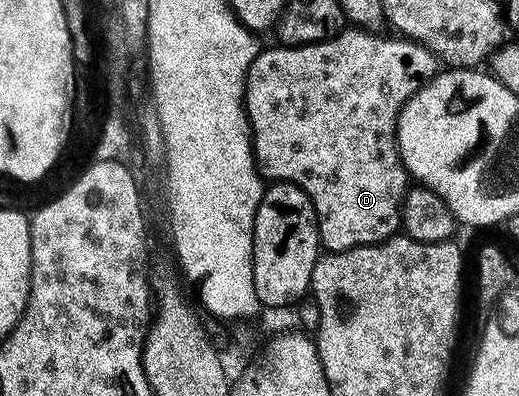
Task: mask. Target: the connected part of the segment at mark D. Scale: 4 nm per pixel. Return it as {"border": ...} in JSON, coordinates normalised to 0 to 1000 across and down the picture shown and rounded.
{"border":[[[674,78],[661,98],[636,114],[617,114],[613,124],[586,124],[580,131],[559,131],[555,139],[518,139],[493,174],[486,207],[486,270],[491,278],[491,306],[499,318],[499,386],[507,399],[513,429],[536,460],[576,472],[607,533],[615,563],[618,614],[628,631],[655,634],[686,619],[713,619],[751,596],[759,586],[765,548],[765,508],[771,503],[776,470],[773,417],[757,379],[757,306],[765,298],[775,260],[794,240],[807,212],[803,164],[780,124],[751,119],[705,81]]]}

